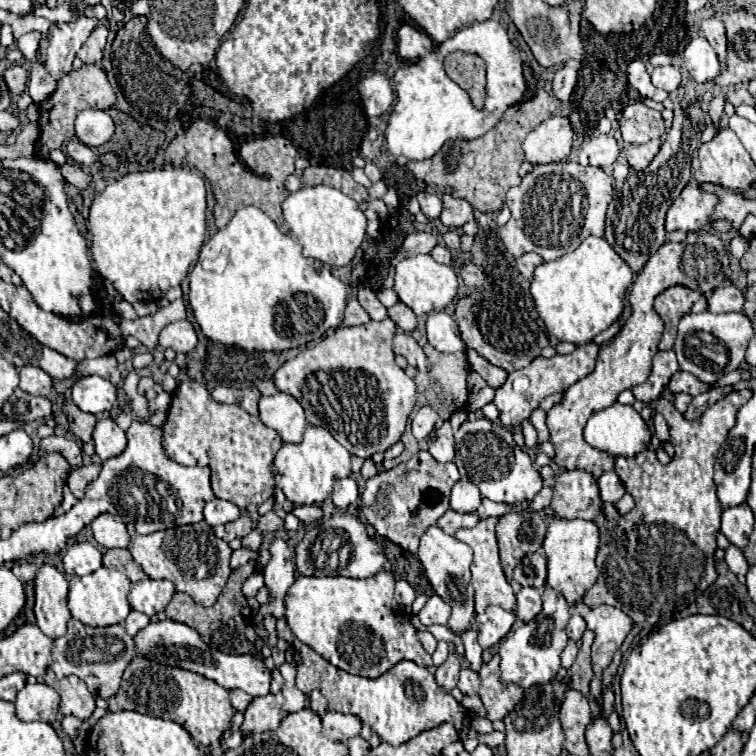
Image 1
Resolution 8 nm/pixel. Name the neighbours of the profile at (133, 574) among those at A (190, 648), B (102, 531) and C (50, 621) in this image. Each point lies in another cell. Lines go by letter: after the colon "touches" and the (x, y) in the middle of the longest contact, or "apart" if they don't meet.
A: apart
B: touches (116, 548)
C: apart

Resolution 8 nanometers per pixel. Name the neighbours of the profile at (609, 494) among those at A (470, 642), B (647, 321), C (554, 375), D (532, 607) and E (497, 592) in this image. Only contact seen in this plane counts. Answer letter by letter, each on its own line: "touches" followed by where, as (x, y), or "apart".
A: apart
B: touches (603, 473)
C: apart
D: apart
E: apart

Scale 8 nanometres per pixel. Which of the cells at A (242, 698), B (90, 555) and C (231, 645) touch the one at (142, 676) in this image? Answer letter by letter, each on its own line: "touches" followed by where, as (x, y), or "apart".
A: touches (231, 702)
B: apart
C: apart

